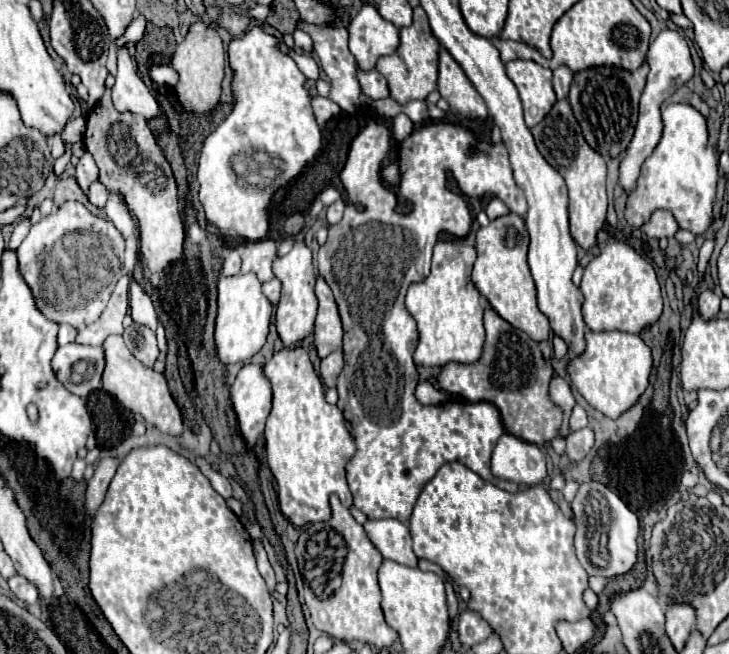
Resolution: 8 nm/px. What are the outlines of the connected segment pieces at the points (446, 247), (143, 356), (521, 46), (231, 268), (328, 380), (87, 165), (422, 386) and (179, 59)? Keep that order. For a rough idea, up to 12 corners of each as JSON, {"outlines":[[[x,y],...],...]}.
{"outlines":[[[439,240],[405,306],[417,366],[483,354],[475,248]],[[131,324],[125,328],[125,344],[147,368],[155,366],[155,334]],[[493,38],[503,62],[535,60],[539,52],[525,42]],[[230,249],[223,260],[223,274],[239,274],[241,257]],[[335,350],[321,360],[321,380],[337,384],[343,370],[343,352]],[[91,156],[79,158],[75,180],[89,194],[99,178],[99,168]],[[419,382],[415,396],[425,406],[447,404],[445,390]],[[203,22],[175,48],[177,94],[187,112],[219,104],[225,50]]]}

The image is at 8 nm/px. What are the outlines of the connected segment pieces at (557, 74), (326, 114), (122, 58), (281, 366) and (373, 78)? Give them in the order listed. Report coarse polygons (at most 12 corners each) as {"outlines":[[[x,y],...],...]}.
{"outlines":[[[567,66],[553,70],[557,100],[567,98],[573,74]],[[315,96],[315,116],[325,126],[341,108],[329,98]],[[127,46],[119,50],[111,90],[115,110],[141,114],[147,122],[161,108],[151,96]],[[309,354],[265,362],[279,506],[295,526],[353,505],[355,438]],[[377,68],[359,70],[363,94],[379,100],[389,96],[387,80]]]}

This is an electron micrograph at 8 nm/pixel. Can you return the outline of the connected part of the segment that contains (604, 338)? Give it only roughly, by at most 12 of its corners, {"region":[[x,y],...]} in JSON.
{"region":[[585,332],[567,366],[609,418],[649,386],[651,348],[627,332]]}

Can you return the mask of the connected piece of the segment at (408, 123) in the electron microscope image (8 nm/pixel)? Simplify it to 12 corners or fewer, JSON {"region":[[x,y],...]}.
{"region":[[404,113],[393,119],[393,135],[402,142],[414,130]]}

